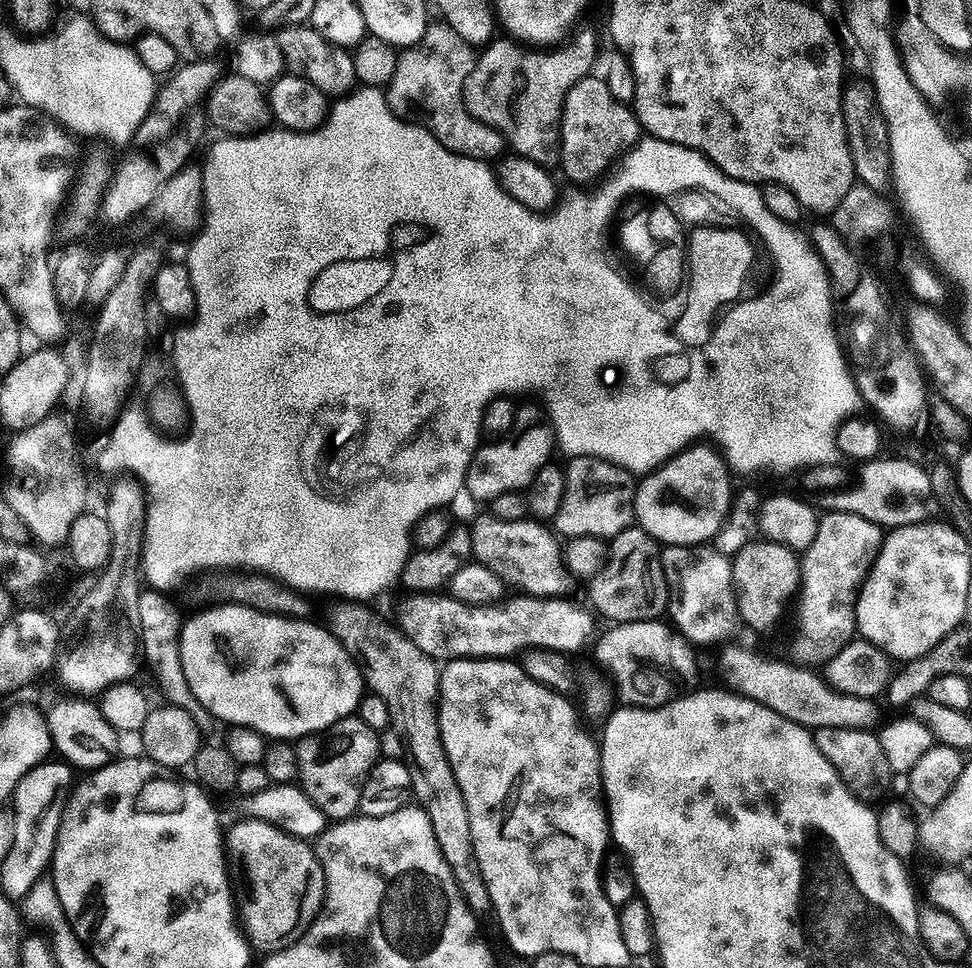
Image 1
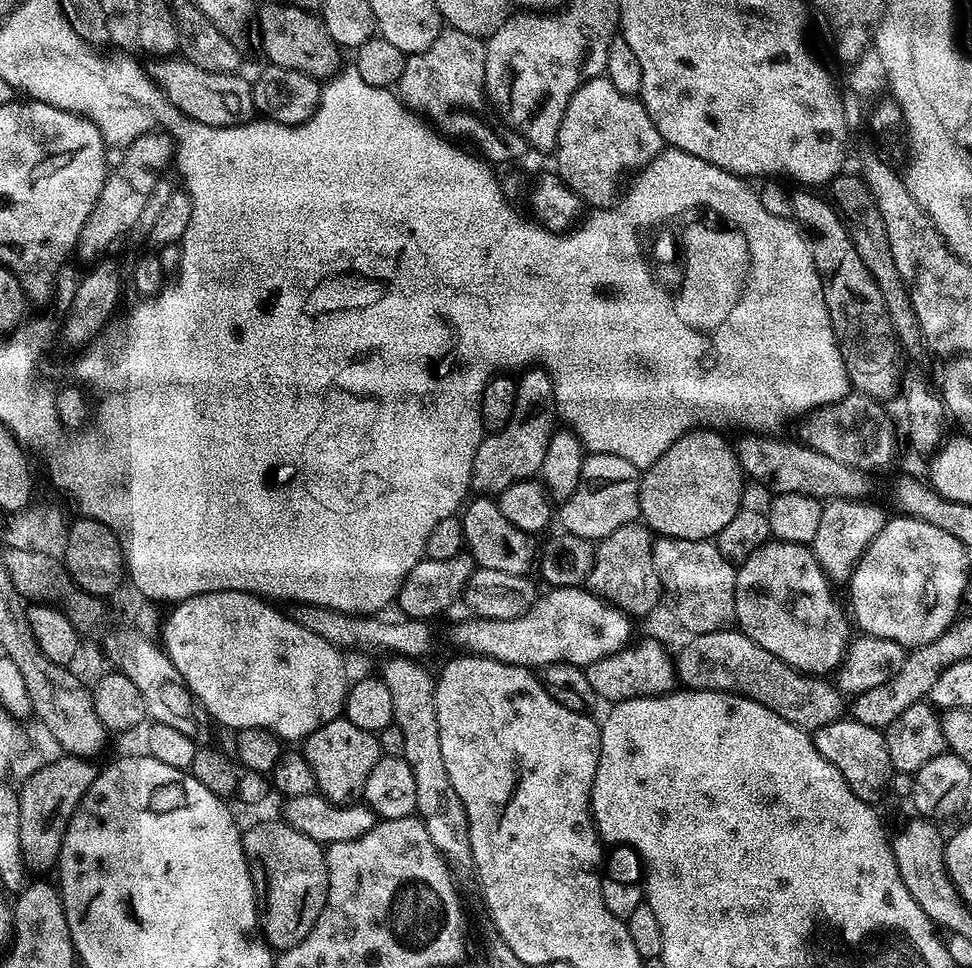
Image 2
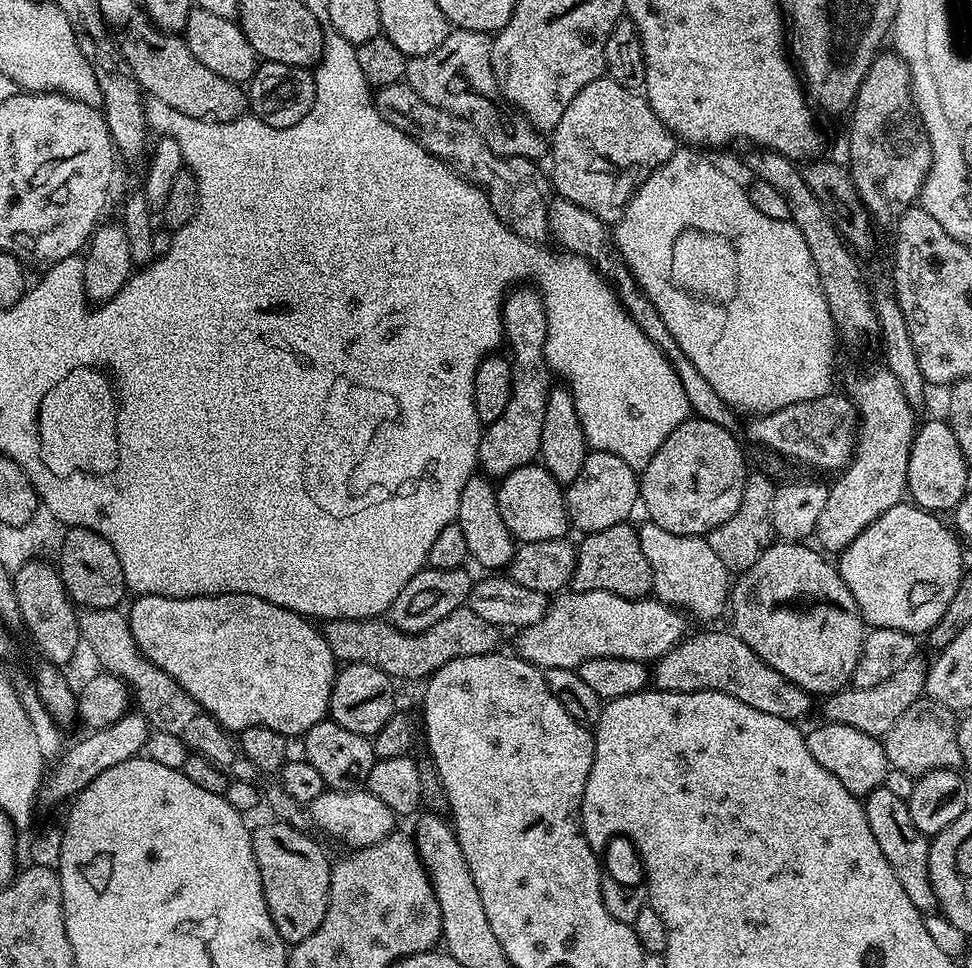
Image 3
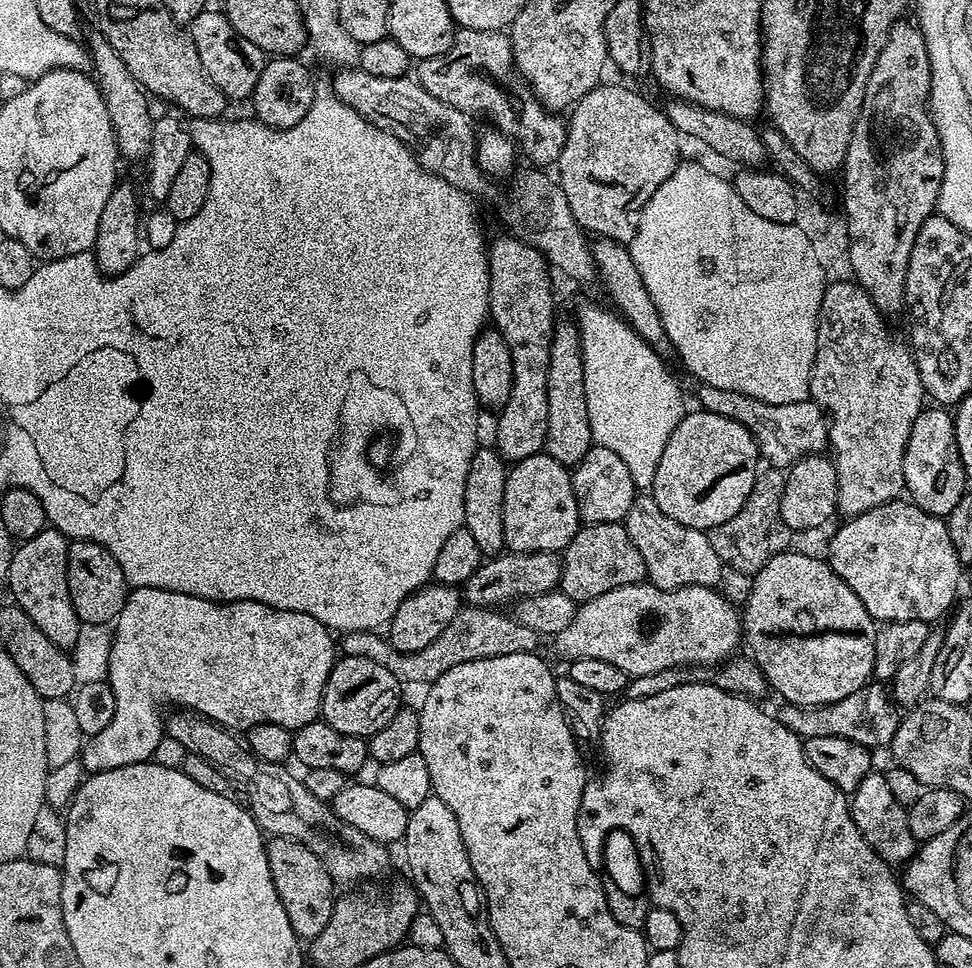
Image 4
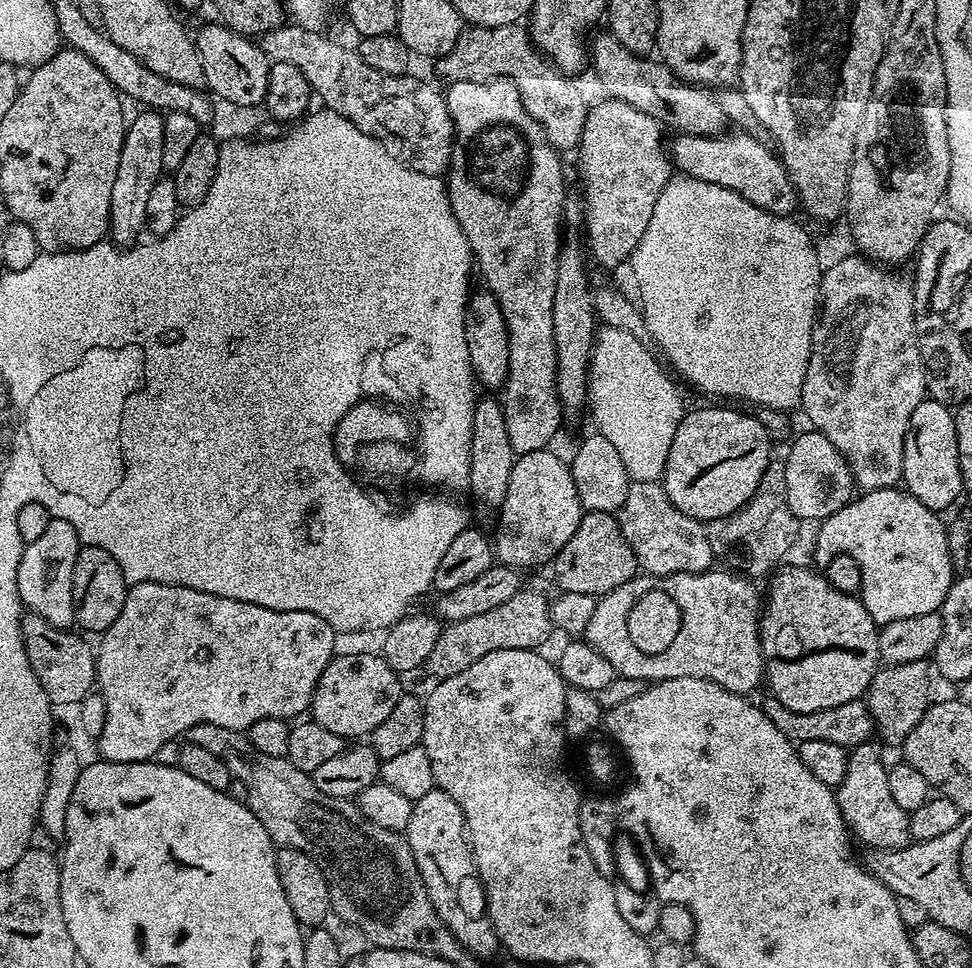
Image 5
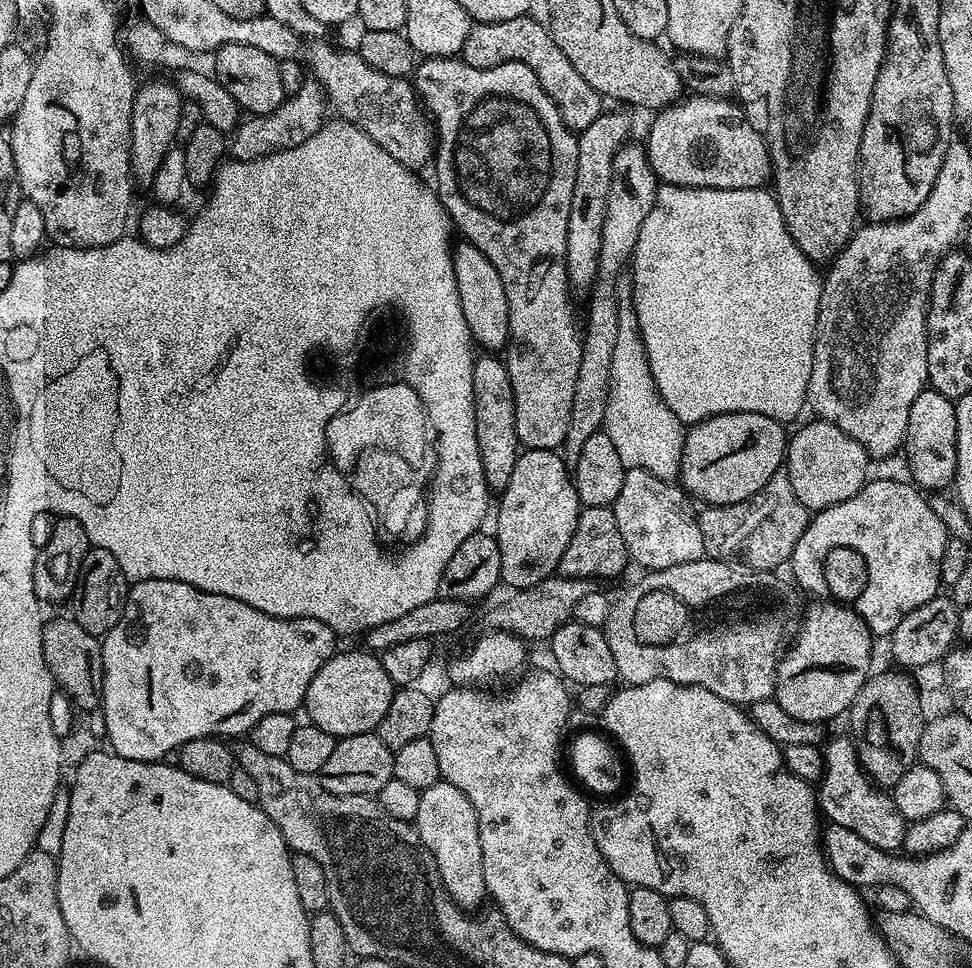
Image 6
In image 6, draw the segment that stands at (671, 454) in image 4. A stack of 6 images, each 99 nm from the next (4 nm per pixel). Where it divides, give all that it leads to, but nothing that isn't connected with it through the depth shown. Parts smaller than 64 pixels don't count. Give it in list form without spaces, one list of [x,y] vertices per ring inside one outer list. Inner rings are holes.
[[[731,412],[691,425],[684,434],[679,483],[685,493],[709,504],[737,504],[749,500],[786,460],[786,432],[777,418],[753,412]]]

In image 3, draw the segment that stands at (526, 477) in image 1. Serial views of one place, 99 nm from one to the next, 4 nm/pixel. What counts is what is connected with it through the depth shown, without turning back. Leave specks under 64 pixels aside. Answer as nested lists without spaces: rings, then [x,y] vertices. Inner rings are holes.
[[[532,286],[513,287],[505,295],[502,311],[506,344],[512,347],[512,393],[502,418],[487,425],[480,438],[478,468],[488,478],[503,478],[539,457],[542,418],[546,418],[546,398],[554,380],[544,356],[548,337],[548,311],[544,308],[544,297]]]

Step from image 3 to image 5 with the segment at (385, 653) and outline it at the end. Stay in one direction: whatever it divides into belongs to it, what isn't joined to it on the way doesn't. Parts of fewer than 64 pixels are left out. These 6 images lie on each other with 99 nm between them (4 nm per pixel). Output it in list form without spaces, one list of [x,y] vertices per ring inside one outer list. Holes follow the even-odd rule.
[[[521,590],[510,598],[510,602],[494,606],[494,610],[474,614],[474,618],[445,623],[440,629],[438,642],[434,642],[434,650],[430,650],[426,672],[436,676],[437,681],[445,680],[454,674],[462,674],[466,666],[478,662],[478,658],[486,658],[486,654],[494,654],[494,650],[539,649],[539,644],[546,643],[551,632],[554,632],[554,625],[549,597],[540,592]]]

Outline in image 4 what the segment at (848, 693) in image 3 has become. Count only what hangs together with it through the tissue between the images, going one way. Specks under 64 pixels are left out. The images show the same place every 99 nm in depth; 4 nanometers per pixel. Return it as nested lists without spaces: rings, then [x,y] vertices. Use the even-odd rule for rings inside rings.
[[[869,682],[863,688],[854,690],[854,694],[846,694],[846,698],[838,698],[838,702],[819,706],[801,706],[784,702],[779,706],[781,708],[775,709],[774,712],[776,719],[803,741],[819,736],[834,736],[846,738],[869,750],[887,749],[902,719],[901,713],[896,713],[898,708],[889,689],[880,682]]]

